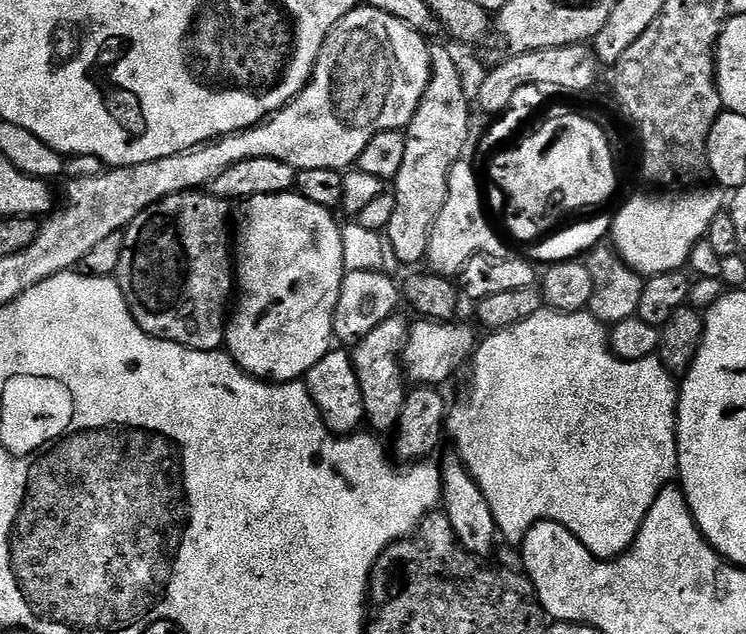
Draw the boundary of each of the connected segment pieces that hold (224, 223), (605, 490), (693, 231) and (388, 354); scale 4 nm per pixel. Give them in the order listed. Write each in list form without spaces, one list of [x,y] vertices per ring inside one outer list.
[[[208,190],[179,192],[178,194],[174,194],[173,196],[167,196],[166,199],[160,200],[157,204],[155,204],[154,206],[150,206],[146,210],[142,210],[142,214],[138,214],[138,218],[134,218],[134,222],[130,222],[127,228],[124,229],[124,249],[122,250],[122,262],[118,266],[115,279],[118,281],[120,289],[122,290],[122,294],[126,298],[128,309],[132,312],[134,322],[138,322],[138,326],[142,326],[142,330],[146,333],[146,335],[153,336],[154,338],[158,338],[159,340],[169,340],[170,342],[174,342],[175,344],[181,344],[183,348],[192,348],[193,350],[195,350],[195,352],[215,352],[225,347],[224,329],[226,327],[226,313],[229,311],[230,301],[233,299],[234,296],[234,248],[233,245],[230,243],[230,232],[228,236],[228,219],[230,219],[232,216],[232,208],[233,205],[229,203],[229,201],[218,198],[217,196],[213,196],[211,191]]]
[[[542,310],[534,314],[534,318],[526,318],[526,322],[518,322],[518,326],[510,326],[501,332],[485,335],[470,361],[472,367],[472,389],[468,397],[460,405],[451,409],[446,420],[446,432],[454,443],[455,451],[467,464],[470,474],[478,482],[486,502],[490,502],[490,510],[496,519],[499,535],[504,536],[513,546],[519,545],[524,535],[540,520],[553,520],[566,526],[590,550],[592,556],[600,560],[615,560],[617,556],[628,551],[634,542],[650,506],[658,498],[658,494],[667,484],[673,483],[677,475],[676,467],[676,402],[678,384],[672,373],[664,369],[664,363],[656,356],[638,362],[626,362],[618,359],[612,352],[610,332],[605,325],[594,319],[592,313],[558,312]]]
[[[700,186],[695,190],[664,190],[661,196],[632,196],[620,208],[620,213],[612,216],[612,230],[610,233],[611,247],[615,248],[621,258],[634,271],[647,278],[657,276],[663,272],[679,272],[685,267],[699,240],[705,239],[710,222],[714,222],[716,215],[726,204],[725,189],[719,186]]]
[[[403,314],[386,318],[382,326],[366,334],[366,338],[362,338],[362,342],[358,342],[350,352],[354,370],[358,374],[358,386],[362,386],[364,419],[367,427],[372,427],[371,431],[376,434],[391,433],[402,418],[402,406],[406,406],[410,388],[406,383],[402,357],[409,327],[410,320]]]

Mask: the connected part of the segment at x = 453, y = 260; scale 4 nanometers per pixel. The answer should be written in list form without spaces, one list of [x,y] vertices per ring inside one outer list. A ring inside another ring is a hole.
[[[461,158],[450,170],[450,186],[446,206],[438,214],[432,227],[426,264],[439,276],[455,277],[475,256],[493,256],[509,258],[510,250],[500,241],[500,236],[488,225],[488,216],[484,213],[484,200],[480,197],[480,180],[476,172]]]

